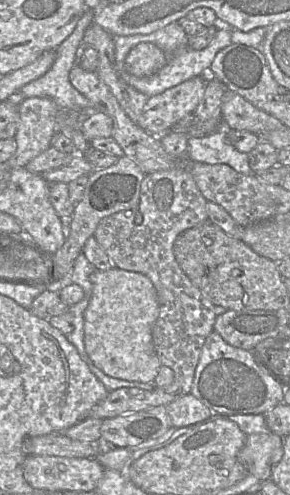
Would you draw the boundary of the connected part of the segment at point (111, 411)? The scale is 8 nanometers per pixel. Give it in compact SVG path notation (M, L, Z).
M175 167L145 174L141 183L139 204L133 209L120 211L105 217L99 223L93 236L105 250L114 266L146 275L156 289L159 302L159 316L152 330L152 340L160 363L173 370L174 381L170 386L164 388L155 387L151 390L145 390L130 387L111 391L91 409L87 417L114 418L144 411L152 407L166 406L174 400L191 393L202 347L209 334L214 331L216 320L215 305L191 282L180 268L173 253L173 245L180 233L193 228L207 219L207 200L201 194L192 175L183 167Z

